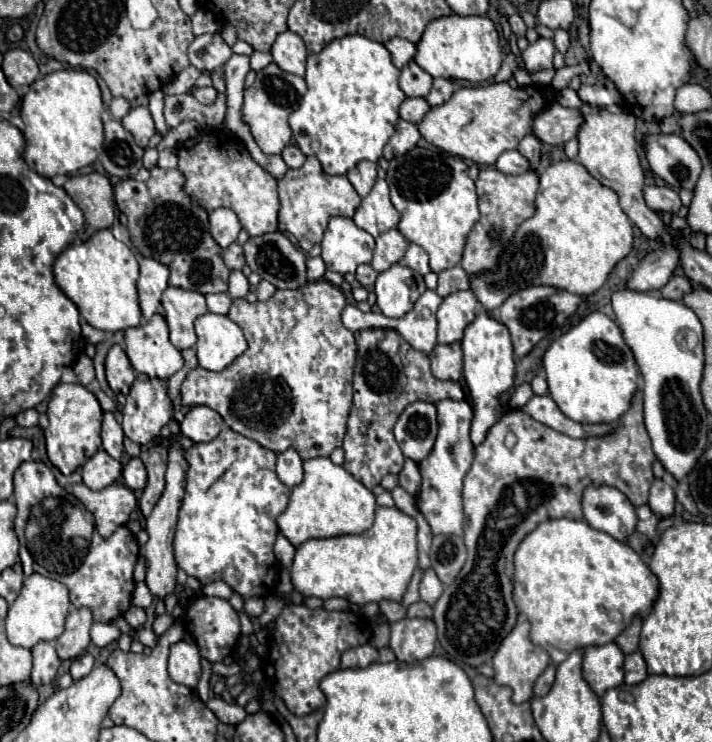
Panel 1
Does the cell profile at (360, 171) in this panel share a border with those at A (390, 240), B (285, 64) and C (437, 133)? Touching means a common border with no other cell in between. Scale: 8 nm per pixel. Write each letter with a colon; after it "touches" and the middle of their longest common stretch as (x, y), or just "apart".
A: apart
B: apart
C: apart

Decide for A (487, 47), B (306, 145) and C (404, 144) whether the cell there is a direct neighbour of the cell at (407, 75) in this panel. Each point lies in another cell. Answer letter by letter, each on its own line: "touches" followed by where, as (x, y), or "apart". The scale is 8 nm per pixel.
A: touches (423, 69)
B: touches (400, 86)
C: apart

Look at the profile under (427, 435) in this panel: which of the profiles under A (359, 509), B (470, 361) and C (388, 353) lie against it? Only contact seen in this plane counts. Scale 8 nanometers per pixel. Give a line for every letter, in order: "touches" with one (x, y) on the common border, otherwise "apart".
A: apart
B: apart
C: touches (398, 417)

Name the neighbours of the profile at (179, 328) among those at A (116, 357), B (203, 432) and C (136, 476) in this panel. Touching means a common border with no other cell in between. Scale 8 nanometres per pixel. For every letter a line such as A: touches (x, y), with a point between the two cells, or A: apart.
A: apart
B: apart
C: apart

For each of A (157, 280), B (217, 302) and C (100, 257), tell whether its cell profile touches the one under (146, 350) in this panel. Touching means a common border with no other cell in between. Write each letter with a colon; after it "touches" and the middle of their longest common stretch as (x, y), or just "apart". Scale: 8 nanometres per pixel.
A: touches (153, 315)
B: apart
C: touches (134, 326)

